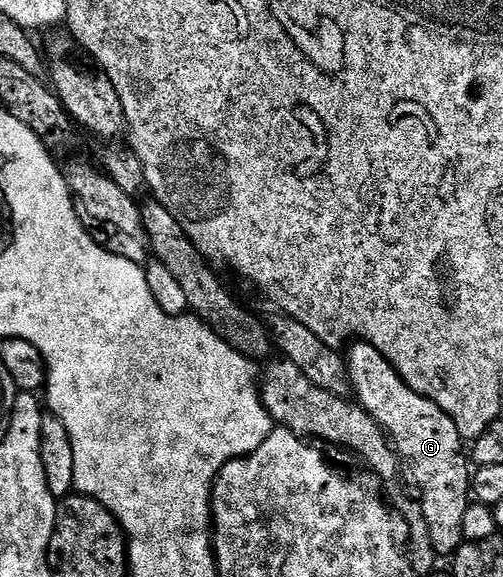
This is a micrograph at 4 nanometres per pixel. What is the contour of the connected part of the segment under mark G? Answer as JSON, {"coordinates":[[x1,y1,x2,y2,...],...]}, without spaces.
{"coordinates":[[359,342,352,345,350,350,349,373,358,405,369,412,388,439,393,440,400,459,406,465,407,462,411,465,411,474,419,485,418,497,421,499,425,524,429,524,429,536,436,555,454,556,465,541,463,525,472,476,472,471,466,470,469,458,465,453,464,439,457,432,457,424,453,424,451,417,437,408,433,400,413,392,413,388,401,380,393,364,389,364,389,360,385,360,377,348,368,342]]}

